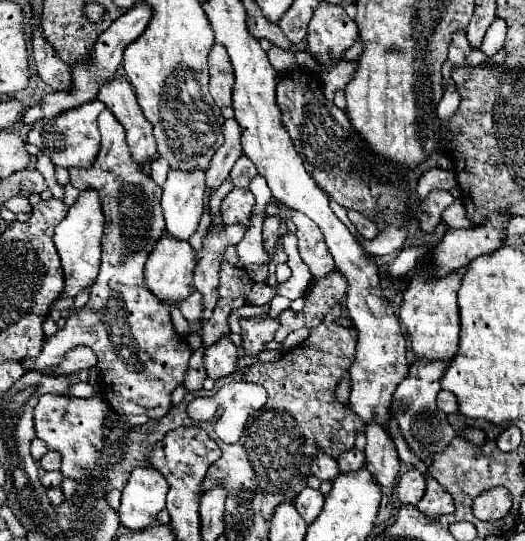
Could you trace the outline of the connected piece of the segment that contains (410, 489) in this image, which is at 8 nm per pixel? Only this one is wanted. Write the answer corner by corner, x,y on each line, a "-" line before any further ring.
416,469
406,471
396,485
398,499
408,505
416,505
422,499
424,491
426,491
426,479

